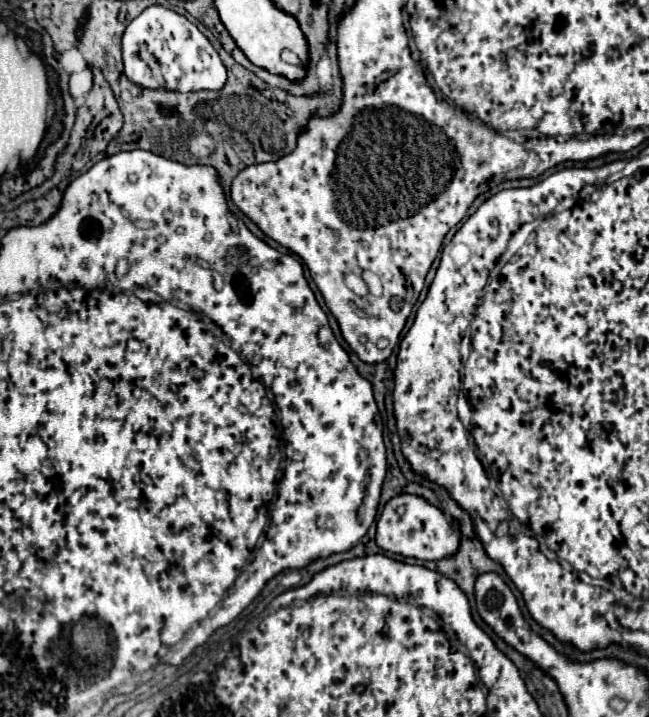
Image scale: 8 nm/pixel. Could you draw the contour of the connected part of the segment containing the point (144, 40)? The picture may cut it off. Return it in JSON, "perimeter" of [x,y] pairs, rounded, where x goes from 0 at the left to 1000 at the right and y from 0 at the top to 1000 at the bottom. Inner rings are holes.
{"perimeter":[[[234,7],[197,32],[188,49],[191,102],[216,121],[265,121],[271,127],[339,127],[351,113],[348,93],[320,52],[271,15]]]}

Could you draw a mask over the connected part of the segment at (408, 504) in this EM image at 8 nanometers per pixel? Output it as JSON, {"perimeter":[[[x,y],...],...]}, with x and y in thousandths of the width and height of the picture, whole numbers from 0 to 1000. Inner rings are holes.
{"perimeter":[[[616,688],[604,693],[582,727],[579,727],[579,757],[592,768],[619,774],[619,777],[638,777],[647,782],[678,782],[700,777],[709,766],[709,732],[703,724],[684,718],[675,707],[659,702],[653,693]]]}

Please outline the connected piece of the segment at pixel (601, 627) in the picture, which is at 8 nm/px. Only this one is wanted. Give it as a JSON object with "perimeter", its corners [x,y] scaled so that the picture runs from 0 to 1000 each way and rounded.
{"perimeter":[[[786,735],[783,746],[764,749],[749,760],[749,771],[777,791],[783,805],[801,821],[820,863],[847,877],[863,894],[878,894],[897,908],[934,902],[937,897],[949,894],[949,888],[940,888],[940,874],[931,863],[931,855],[940,847],[934,841],[934,824],[897,813],[891,802],[869,796],[860,782],[847,782],[832,771],[829,755],[823,749],[807,746],[795,735]]]}

